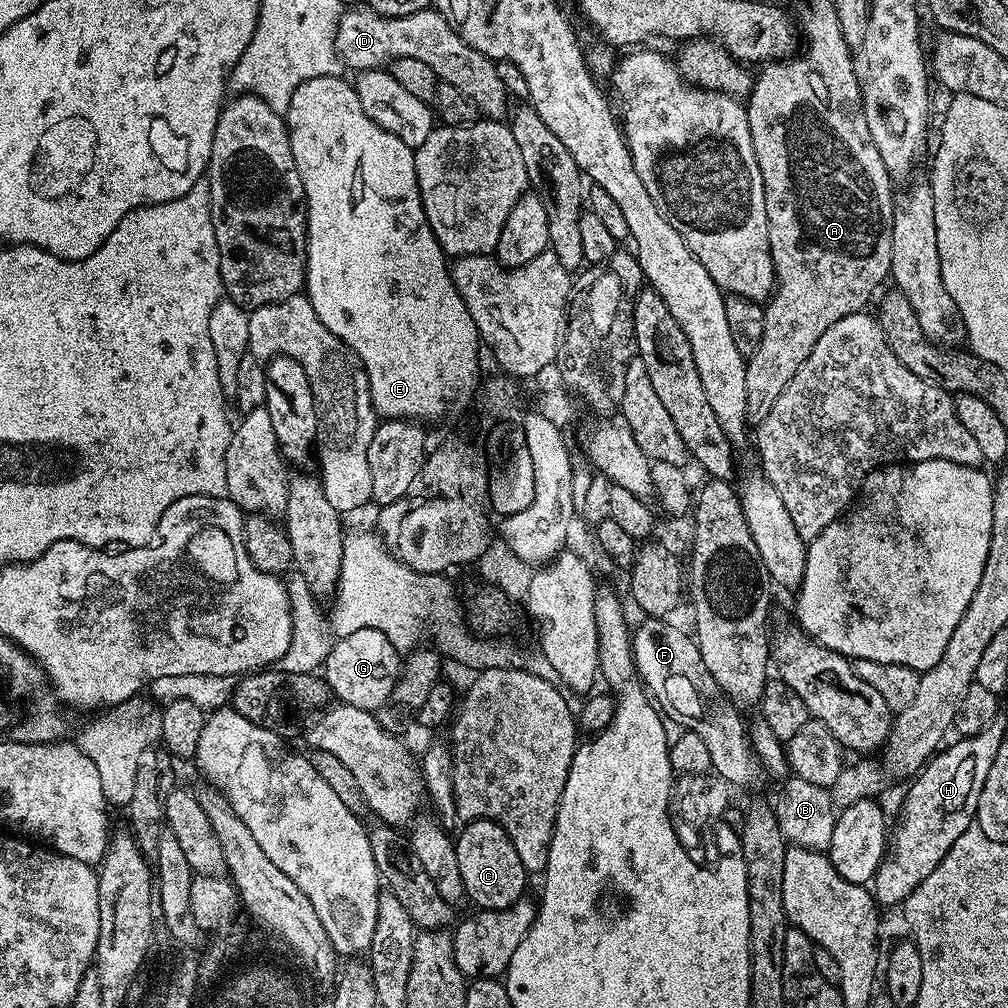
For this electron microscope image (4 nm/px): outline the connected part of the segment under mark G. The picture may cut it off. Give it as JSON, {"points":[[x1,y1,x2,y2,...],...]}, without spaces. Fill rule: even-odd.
{"points":[[354,630,354,634,339,637,327,649,322,667,322,679,328,684,328,691,339,703,358,706,358,710,375,713,376,709,390,698,396,679,400,676,401,653,378,630]]}

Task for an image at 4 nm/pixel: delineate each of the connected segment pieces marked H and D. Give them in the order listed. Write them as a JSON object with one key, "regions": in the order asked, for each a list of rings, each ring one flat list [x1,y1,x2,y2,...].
{"regions":[[[997,718,990,727,982,730,982,734,956,738,952,745,949,743,941,747,916,773,909,783,913,784,908,788,908,797,905,798,904,809,900,812,900,825,897,828,895,825,891,833,890,851,880,863,876,879,870,885,877,905,884,907,885,904,888,908,894,907,895,904,896,907,903,905,905,898,932,873,934,866,938,866,938,862,946,858,950,846,954,846,954,842,958,842,962,834,966,834,966,830,975,821,978,798,982,794,982,786,986,786,986,774,990,774,990,766,994,766,994,758,998,758,998,750,1005,738,1003,719]],[[367,6,361,8,352,8,343,13,336,22,336,53,339,54,341,61,348,64,355,70,367,70,369,68,379,68,381,66,391,65,392,61,398,58,418,58,421,62,426,62,430,70,443,83,450,86,458,86,466,98,474,102,477,113,481,117,490,120,503,121,509,115,510,97,506,86,502,86,502,78,498,78,496,64,489,56,482,55,478,50,474,50,453,28,448,25,448,20,441,12,426,7,420,12,406,14,405,16,379,16]]]}

